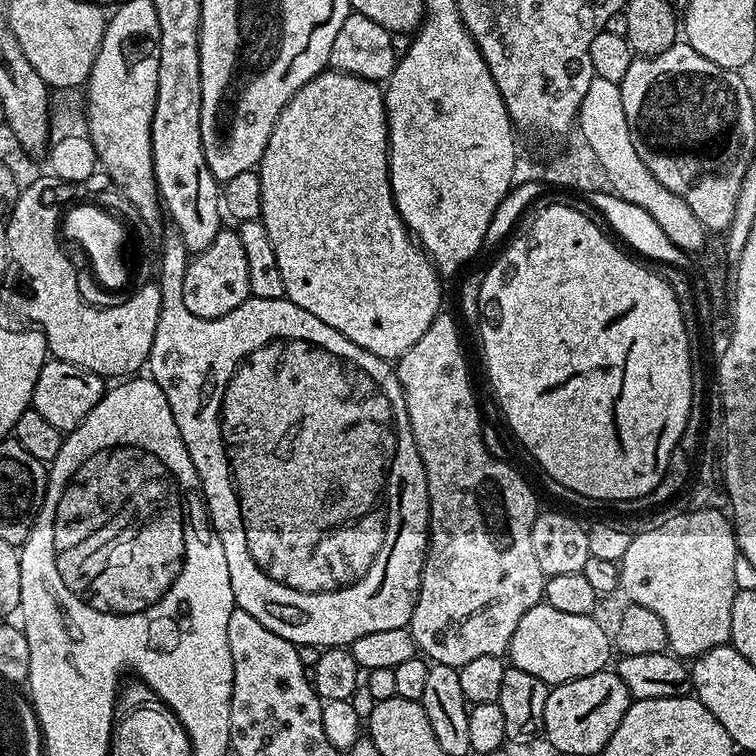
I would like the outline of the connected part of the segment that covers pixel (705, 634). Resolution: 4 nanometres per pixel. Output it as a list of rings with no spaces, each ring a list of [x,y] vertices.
[[[687,511],[657,528],[637,531],[618,563],[623,595],[662,618],[668,647],[675,655],[695,658],[730,641],[730,606],[738,591],[734,578],[738,549],[731,519],[723,511]]]

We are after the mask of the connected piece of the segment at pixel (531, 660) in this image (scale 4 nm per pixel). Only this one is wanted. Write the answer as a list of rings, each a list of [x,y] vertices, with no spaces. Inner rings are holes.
[[[541,602],[522,614],[506,656],[511,667],[526,670],[526,674],[534,674],[542,683],[555,686],[605,671],[613,659],[614,644],[592,615],[566,614]]]

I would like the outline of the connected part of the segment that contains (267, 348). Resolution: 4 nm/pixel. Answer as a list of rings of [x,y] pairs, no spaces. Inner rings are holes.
[[[252,296],[242,302],[242,306],[230,310],[230,314],[222,314],[222,318],[198,318],[198,314],[188,314],[179,299],[172,298],[163,301],[158,314],[158,330],[154,330],[154,346],[150,346],[146,368],[147,371],[152,371],[149,372],[151,379],[155,380],[162,394],[166,394],[174,422],[178,422],[182,442],[194,462],[204,503],[208,506],[208,518],[212,521],[212,529],[218,534],[222,550],[226,554],[226,567],[230,570],[230,586],[234,590],[237,608],[246,610],[250,618],[258,618],[258,622],[262,622],[266,630],[278,634],[283,640],[297,646],[313,644],[316,650],[351,646],[355,640],[362,638],[362,634],[408,627],[420,593],[424,556],[429,545],[428,483],[426,466],[422,466],[422,454],[418,454],[414,434],[406,432],[404,426],[399,426],[396,408],[392,408],[392,396],[388,396],[388,392],[404,392],[396,369],[389,361],[350,342],[346,334],[338,334],[334,326],[326,326],[322,318],[314,318],[310,310],[302,310],[302,306],[286,298],[271,300]],[[387,484],[388,521],[384,524],[384,487]]]

